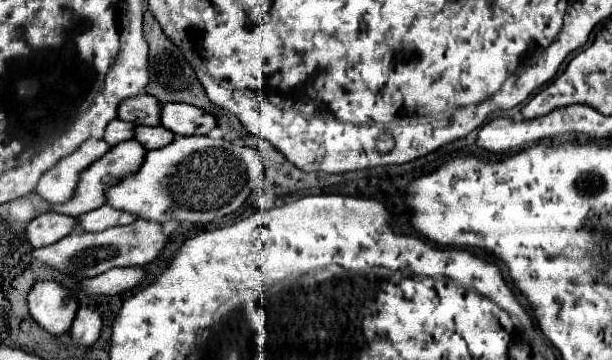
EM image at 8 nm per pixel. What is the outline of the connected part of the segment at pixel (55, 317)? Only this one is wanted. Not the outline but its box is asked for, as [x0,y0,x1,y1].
[29,281,77,335]

